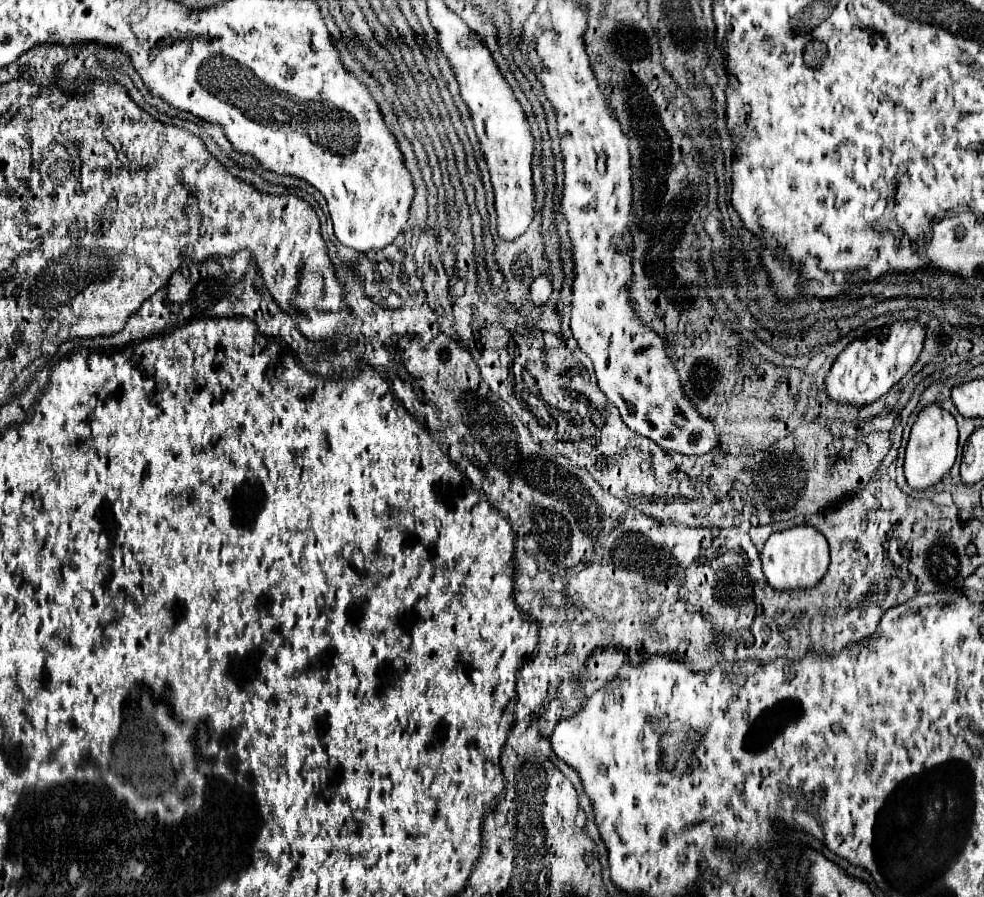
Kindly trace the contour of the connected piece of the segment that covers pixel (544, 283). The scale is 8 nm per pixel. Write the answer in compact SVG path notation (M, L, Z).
M541 275L541 277L537 277L535 281L533 281L533 285L531 285L531 295L535 297L535 299L539 299L539 301L547 301L549 297L551 297L551 293L553 293L553 287L551 287L551 279L547 277L547 275Z

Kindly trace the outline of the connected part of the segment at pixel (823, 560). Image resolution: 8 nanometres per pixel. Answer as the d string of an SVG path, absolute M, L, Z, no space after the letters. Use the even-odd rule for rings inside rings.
M809 525L777 531L767 539L765 549L761 551L761 561L763 561L763 573L767 577L767 583L773 589L783 591L783 589L813 587L821 581L821 577L829 567L827 539L815 527Z

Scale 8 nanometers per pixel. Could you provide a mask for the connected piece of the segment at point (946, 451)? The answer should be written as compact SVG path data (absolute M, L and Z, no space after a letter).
M939 405L925 407L917 415L917 421L913 423L909 443L907 443L907 453L905 453L907 485L911 489L927 489L927 487L939 483L953 467L955 457L957 457L957 423L955 423L955 419Z

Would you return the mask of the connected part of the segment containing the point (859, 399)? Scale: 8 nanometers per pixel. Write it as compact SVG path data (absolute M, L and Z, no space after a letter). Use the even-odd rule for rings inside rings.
M897 321L889 327L881 327L871 335L847 345L829 373L825 375L825 391L829 399L841 405L861 407L873 403L885 395L917 361L925 341L925 327L917 321Z

